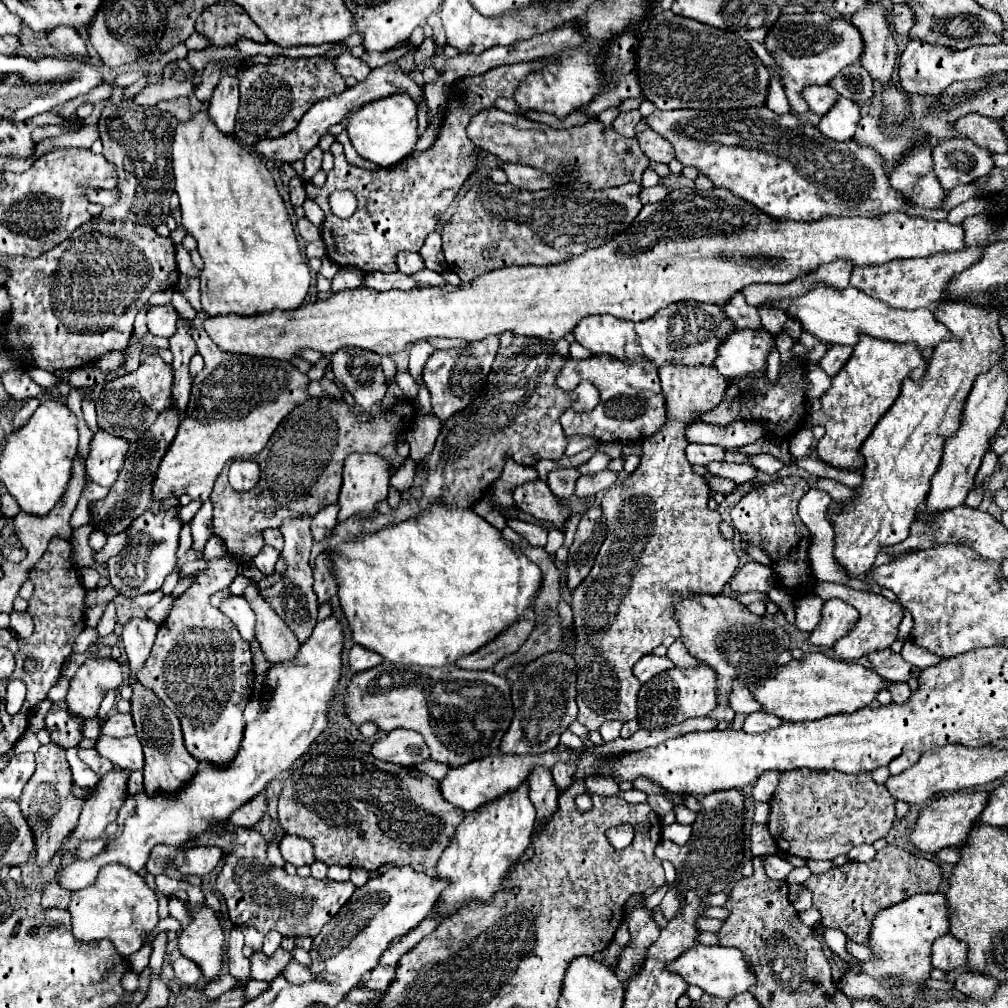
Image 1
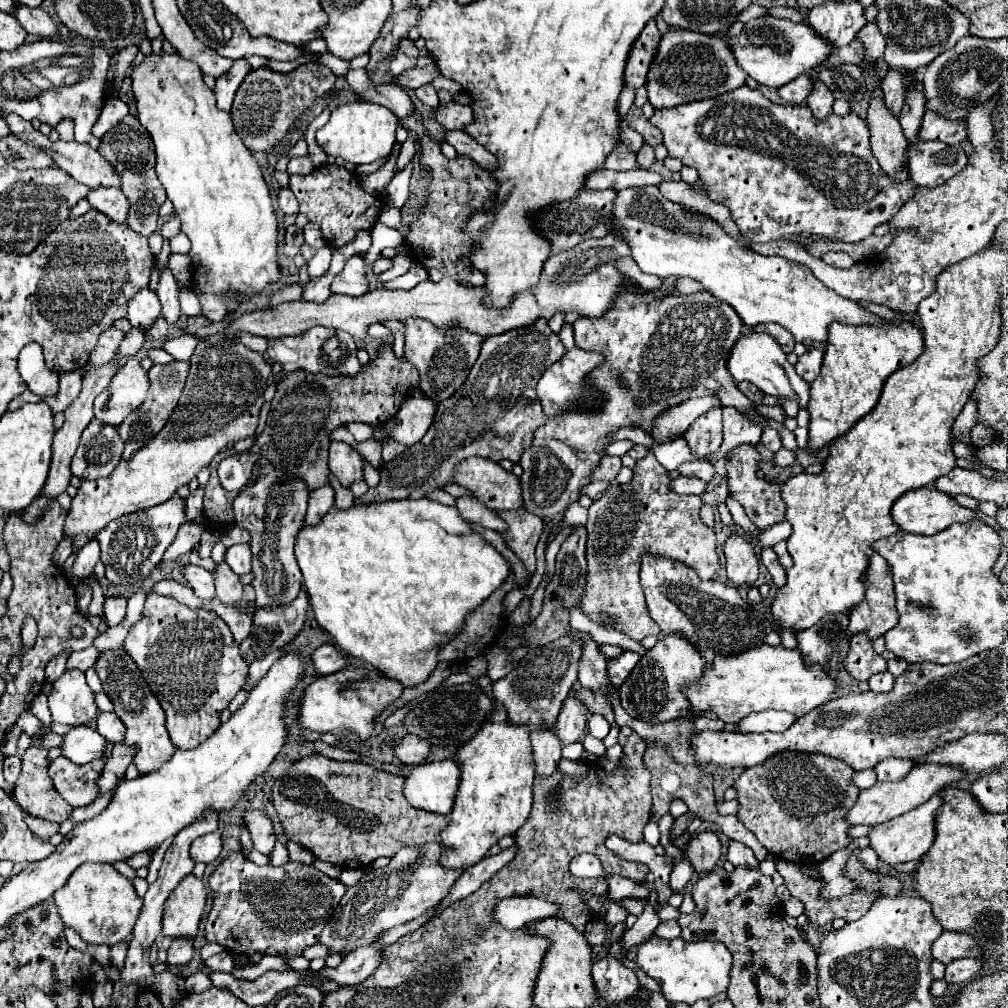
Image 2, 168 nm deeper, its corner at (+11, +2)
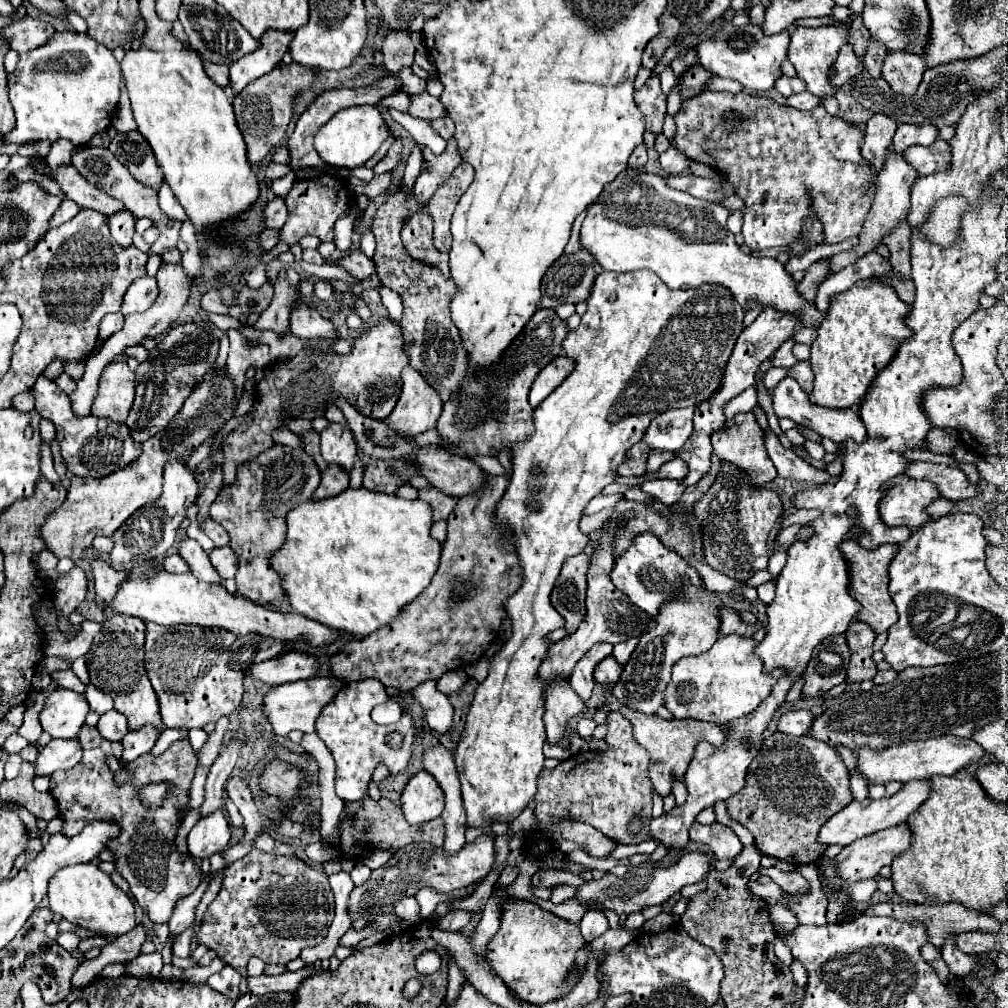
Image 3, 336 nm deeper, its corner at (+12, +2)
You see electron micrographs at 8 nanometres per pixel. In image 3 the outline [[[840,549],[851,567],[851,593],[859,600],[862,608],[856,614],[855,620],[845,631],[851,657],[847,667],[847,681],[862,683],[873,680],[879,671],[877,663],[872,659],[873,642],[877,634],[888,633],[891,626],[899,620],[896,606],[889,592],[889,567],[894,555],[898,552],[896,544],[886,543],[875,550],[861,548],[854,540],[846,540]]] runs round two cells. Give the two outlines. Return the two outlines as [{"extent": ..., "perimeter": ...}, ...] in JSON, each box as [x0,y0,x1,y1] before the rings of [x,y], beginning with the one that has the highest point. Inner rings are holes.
[{"extent":[840,540,899,634],"perimeter":[[[846,540],[840,549],[851,567],[852,596],[862,605],[855,619],[871,626],[876,634],[888,633],[891,626],[894,626],[899,620],[896,606],[889,592],[889,567],[894,555],[898,552],[898,546],[886,543],[878,546],[875,550],[866,550],[861,548],[856,541]]]},{"extent":[845,619,879,683],"perimeter":[[[855,619],[845,631],[851,657],[847,667],[847,681],[862,683],[873,680],[879,671],[877,663],[872,659],[873,642],[877,636],[868,624]]]}]

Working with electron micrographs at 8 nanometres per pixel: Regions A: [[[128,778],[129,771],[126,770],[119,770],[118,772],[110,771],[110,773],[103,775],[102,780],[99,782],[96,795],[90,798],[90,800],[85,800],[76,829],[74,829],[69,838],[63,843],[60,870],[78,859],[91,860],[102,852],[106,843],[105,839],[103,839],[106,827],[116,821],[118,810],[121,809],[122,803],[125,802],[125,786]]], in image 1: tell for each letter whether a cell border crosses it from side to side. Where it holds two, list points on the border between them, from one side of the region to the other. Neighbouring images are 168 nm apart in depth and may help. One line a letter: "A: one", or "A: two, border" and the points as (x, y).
A: two, border (102, 839), (85, 840), (76, 850), (79, 858)

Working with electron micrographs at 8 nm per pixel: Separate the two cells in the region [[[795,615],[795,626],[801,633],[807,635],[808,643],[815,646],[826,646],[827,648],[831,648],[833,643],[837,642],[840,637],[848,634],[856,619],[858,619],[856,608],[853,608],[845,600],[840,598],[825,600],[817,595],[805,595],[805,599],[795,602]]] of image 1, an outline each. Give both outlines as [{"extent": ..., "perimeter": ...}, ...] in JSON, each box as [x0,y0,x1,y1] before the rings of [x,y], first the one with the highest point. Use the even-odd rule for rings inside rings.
[{"extent":[795,595,825,635],"perimeter":[[[805,595],[805,599],[795,602],[795,626],[801,633],[808,635],[818,626],[822,617],[825,599],[817,595]]]},{"extent":[807,598,858,648],"perimeter":[[[830,598],[822,608],[822,617],[812,633],[807,635],[808,643],[831,648],[833,643],[848,634],[858,619],[858,612],[851,604],[840,598]]]}]

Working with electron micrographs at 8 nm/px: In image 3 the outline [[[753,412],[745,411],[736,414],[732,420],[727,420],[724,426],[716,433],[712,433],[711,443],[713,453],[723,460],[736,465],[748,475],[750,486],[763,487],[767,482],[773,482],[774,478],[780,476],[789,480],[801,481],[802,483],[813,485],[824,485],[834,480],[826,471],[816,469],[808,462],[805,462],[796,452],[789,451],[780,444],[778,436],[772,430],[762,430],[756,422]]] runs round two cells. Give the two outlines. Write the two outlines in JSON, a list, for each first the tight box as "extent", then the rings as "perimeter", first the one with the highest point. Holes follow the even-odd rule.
[{"extent":[711,411,777,487],"perimeter":[[[751,411],[736,414],[732,420],[727,420],[720,430],[712,433],[711,443],[713,453],[720,460],[736,465],[739,470],[744,471],[748,475],[750,486],[763,487],[767,482],[773,482],[774,478],[777,477],[777,470],[768,453],[766,453],[763,443],[763,430],[756,421]]]},{"extent":[763,430,834,486],"perimeter":[[[764,430],[763,443],[766,453],[768,453],[777,470],[777,476],[801,481],[808,486],[824,485],[834,480],[834,477],[826,471],[816,469],[805,462],[796,452],[789,451],[784,445],[780,444],[778,436],[772,430]]]}]

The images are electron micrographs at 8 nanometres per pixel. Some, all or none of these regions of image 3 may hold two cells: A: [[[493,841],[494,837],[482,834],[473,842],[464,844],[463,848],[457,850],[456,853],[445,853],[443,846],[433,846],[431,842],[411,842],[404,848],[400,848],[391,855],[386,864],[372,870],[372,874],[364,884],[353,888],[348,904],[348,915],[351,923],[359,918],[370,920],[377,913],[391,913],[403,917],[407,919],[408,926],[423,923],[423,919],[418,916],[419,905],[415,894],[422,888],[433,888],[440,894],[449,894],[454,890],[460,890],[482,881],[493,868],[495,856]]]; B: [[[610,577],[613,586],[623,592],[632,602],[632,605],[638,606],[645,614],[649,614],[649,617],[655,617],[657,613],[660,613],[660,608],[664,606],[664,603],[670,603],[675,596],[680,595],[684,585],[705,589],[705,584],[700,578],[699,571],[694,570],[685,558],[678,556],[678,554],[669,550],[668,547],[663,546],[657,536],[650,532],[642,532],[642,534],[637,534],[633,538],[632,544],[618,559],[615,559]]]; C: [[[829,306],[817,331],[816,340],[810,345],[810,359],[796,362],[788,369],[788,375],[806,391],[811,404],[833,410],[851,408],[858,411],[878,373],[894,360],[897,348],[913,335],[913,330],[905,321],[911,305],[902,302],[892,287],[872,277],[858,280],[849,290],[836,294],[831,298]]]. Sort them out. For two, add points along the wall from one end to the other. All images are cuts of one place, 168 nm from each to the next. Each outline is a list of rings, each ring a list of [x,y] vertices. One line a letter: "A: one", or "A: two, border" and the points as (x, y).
A: two, border (414, 895), (409, 894), (400, 899), (394, 905), (392, 913)
B: one
C: two, border (809, 360), (814, 375), (812, 389), (809, 394)

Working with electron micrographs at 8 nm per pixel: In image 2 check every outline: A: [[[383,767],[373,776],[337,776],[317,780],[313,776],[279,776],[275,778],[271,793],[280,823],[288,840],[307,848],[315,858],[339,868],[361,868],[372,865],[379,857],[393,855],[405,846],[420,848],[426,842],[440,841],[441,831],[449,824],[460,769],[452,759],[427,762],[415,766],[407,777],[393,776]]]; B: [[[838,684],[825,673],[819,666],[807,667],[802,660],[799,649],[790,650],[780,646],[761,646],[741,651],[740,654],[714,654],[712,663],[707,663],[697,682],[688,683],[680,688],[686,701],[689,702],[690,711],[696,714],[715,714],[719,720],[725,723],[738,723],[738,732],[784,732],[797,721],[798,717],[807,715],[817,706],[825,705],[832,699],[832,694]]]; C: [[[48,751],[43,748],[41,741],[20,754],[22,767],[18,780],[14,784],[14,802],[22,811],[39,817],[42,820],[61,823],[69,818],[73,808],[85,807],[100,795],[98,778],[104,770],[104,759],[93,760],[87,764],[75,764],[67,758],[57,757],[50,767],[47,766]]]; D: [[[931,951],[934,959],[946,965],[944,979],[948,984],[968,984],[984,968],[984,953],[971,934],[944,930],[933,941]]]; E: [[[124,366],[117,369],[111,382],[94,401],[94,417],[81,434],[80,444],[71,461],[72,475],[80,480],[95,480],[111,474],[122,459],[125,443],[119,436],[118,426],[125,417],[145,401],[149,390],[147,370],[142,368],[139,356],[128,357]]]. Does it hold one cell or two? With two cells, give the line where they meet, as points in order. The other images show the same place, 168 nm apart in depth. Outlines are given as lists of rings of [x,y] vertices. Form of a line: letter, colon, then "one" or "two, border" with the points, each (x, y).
A: two, border (404, 777), (402, 793), (410, 805), (426, 812), (449, 815)
B: two, border (798, 716), (785, 710), (767, 709), (753, 712), (745, 716), (738, 723)
C: two, border (48, 767), (47, 774), (54, 789), (73, 807)
D: two, border (981, 959), (972, 956), (957, 957), (945, 964)
E: two, border (94, 417), (106, 423), (117, 427)

